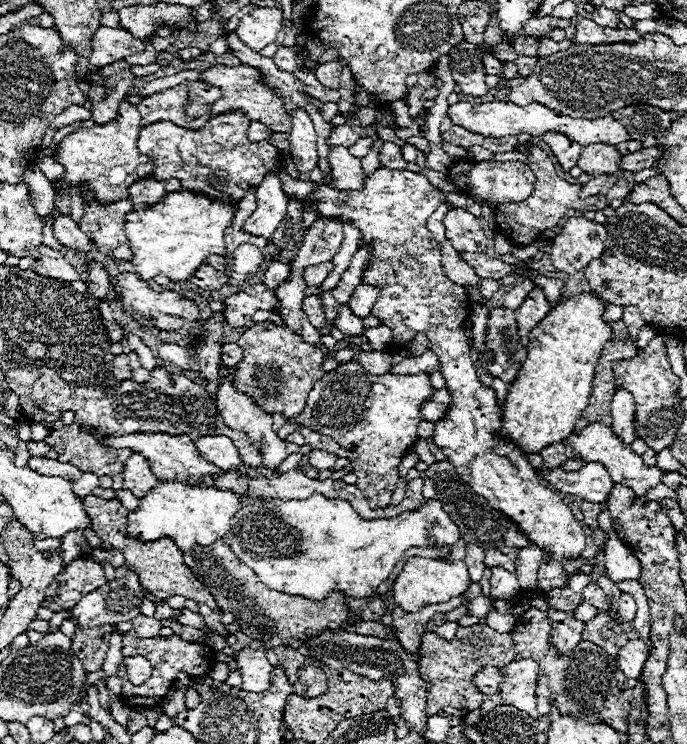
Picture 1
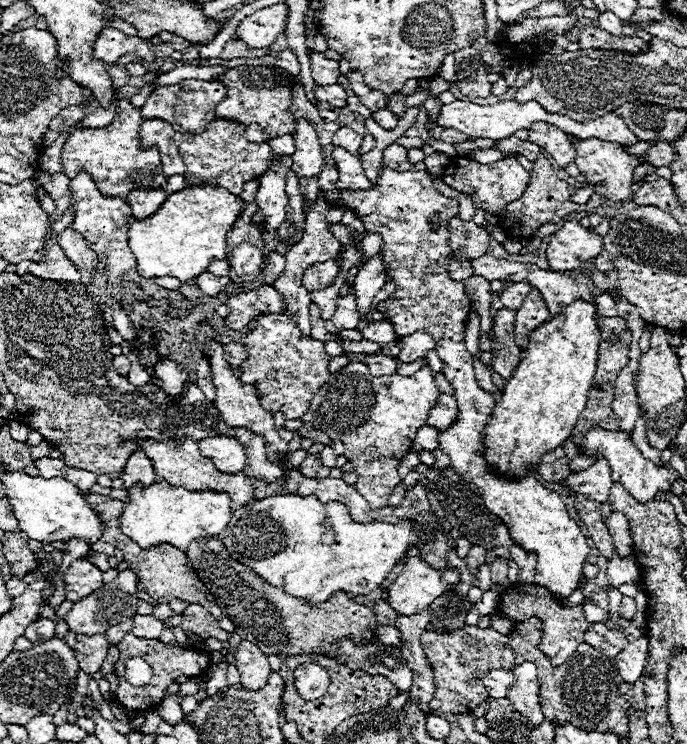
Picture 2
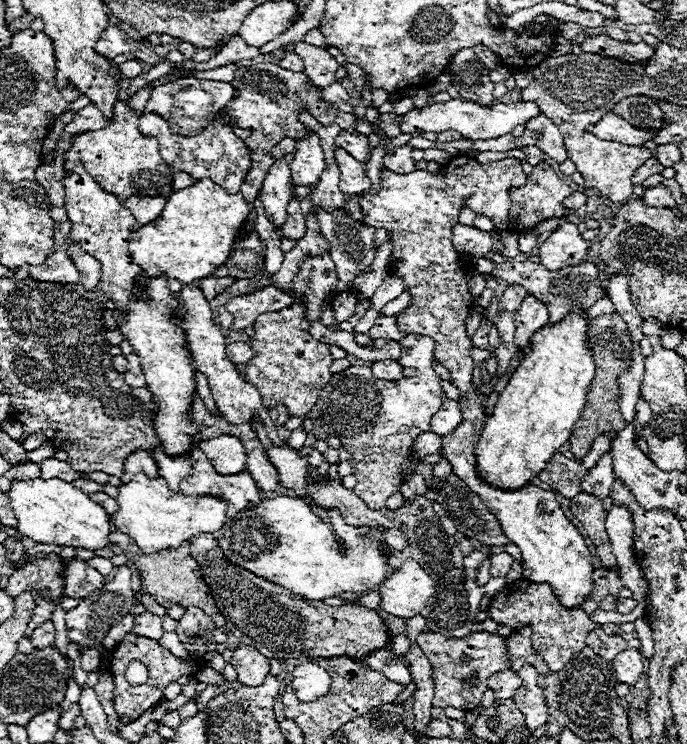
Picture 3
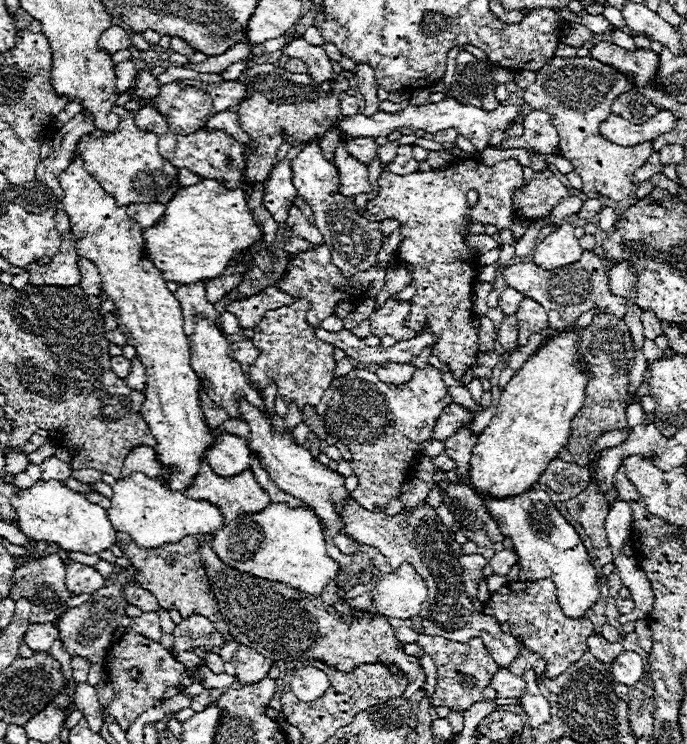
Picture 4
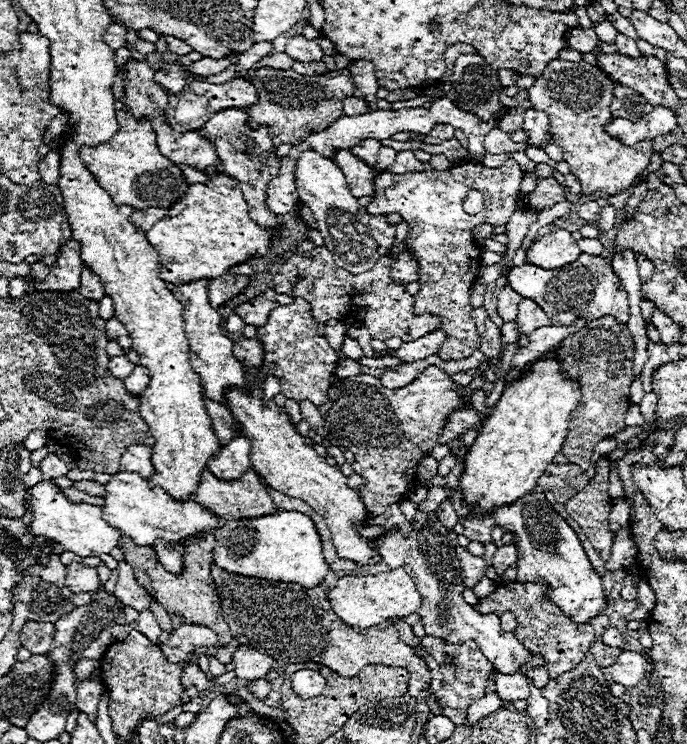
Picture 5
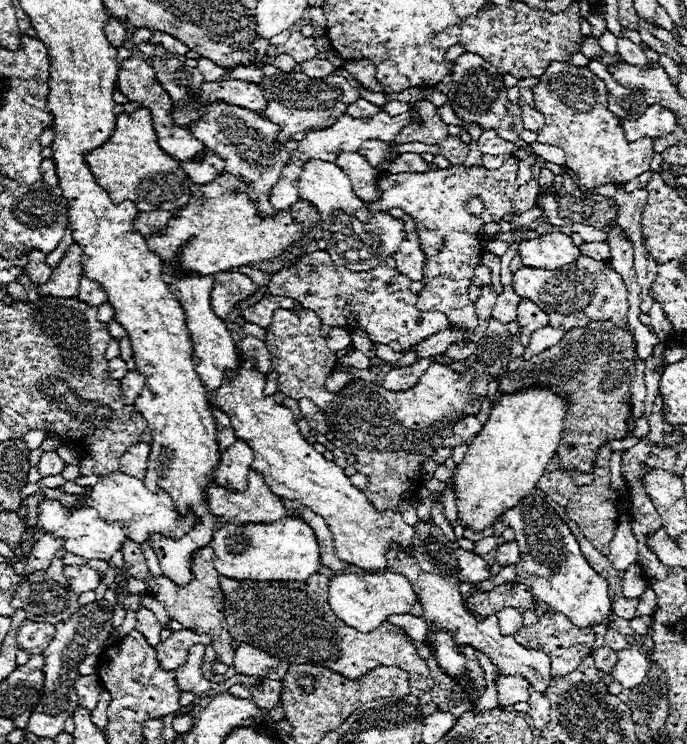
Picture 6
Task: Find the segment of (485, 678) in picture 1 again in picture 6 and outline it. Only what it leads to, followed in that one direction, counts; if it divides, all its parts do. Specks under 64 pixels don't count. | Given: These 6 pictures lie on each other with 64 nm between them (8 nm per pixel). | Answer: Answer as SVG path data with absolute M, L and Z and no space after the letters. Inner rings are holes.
M498 676L498 702L502 706L512 706L518 702L528 702L530 682L522 676Z

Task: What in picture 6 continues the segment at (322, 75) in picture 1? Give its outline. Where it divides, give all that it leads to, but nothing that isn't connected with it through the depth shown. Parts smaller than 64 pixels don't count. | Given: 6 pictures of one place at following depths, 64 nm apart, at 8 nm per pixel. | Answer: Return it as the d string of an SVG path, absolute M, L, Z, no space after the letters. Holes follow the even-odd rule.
M292 32L292 36L286 42L286 54L290 54L298 64L306 62L316 56L316 40L304 38L300 32Z

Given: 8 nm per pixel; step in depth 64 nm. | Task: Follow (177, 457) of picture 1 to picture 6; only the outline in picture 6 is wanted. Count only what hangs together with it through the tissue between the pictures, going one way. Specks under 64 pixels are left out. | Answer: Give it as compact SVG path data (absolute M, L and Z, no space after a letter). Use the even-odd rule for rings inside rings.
M250 470L248 474L248 488L246 492L228 492L226 488L218 486L218 484L212 484L208 486L206 490L206 498L208 498L208 504L210 504L210 510L228 520L228 522L240 522L240 524L262 524L262 522L276 522L276 520L282 520L282 518L288 518L288 516L298 516L302 518L302 514L294 508L286 508L282 504L282 500L270 492L270 488L264 484L264 480L260 478L258 472ZM238 518L238 520L234 520Z

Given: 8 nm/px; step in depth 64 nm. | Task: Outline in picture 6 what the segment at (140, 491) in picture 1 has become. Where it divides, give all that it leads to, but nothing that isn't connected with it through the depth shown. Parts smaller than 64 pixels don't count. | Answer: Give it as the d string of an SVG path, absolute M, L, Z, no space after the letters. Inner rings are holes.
M146 442L132 444L130 450L120 458L120 470L134 478L144 478L148 454L150 454L150 444L146 444Z

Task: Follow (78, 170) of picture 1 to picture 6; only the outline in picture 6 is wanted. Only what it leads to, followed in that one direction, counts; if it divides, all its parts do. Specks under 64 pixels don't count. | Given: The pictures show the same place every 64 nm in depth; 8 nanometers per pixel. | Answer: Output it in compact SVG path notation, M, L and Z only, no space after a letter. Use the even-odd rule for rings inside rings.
M148 108L124 112L116 116L116 128L110 140L86 156L90 170L96 174L100 186L106 186L114 202L130 200L138 212L168 210L176 212L190 202L192 180L182 170L180 162L168 156L156 138L152 114Z

